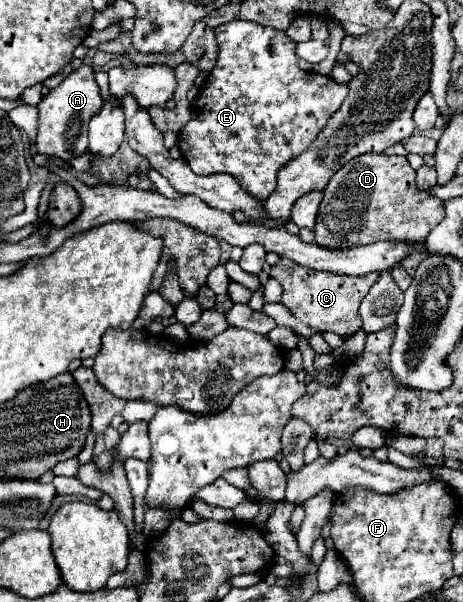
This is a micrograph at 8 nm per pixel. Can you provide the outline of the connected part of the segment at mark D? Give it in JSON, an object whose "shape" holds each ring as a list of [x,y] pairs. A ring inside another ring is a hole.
{"shape":[[[365,154],[357,156],[343,168],[339,168],[323,190],[325,198],[319,206],[315,224],[315,242],[325,248],[351,248],[359,244],[371,244],[377,240],[417,240],[423,242],[425,236],[441,222],[445,216],[443,202],[429,192],[421,192],[415,184],[415,174],[405,156],[387,154]]]}

